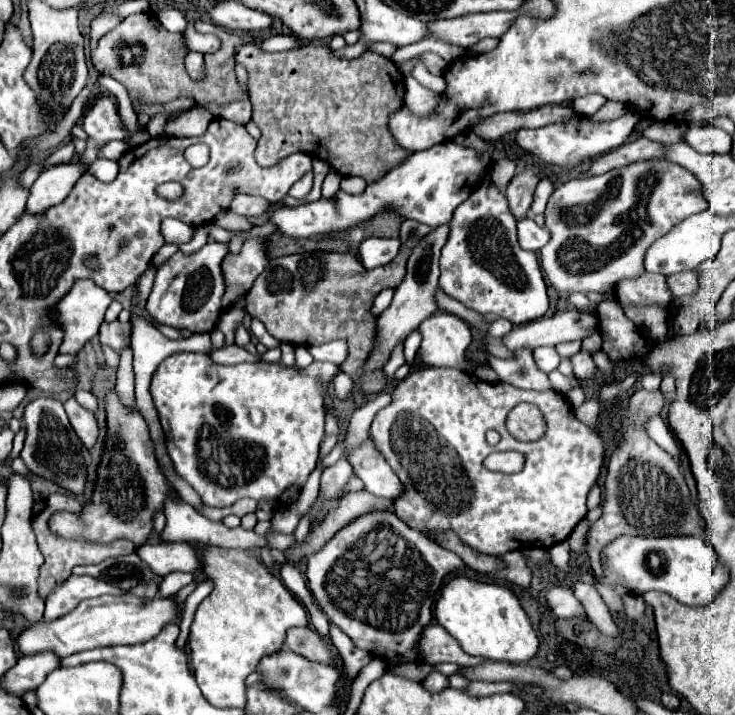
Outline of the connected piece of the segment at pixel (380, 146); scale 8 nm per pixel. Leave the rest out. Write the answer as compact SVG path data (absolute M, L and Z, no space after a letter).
M250 43L236 47L234 57L235 61L242 63L248 71L248 97L252 103L252 121L258 125L258 129L262 133L262 137L258 141L258 149L256 149L256 161L260 165L274 165L278 159L302 151L302 153L310 153L312 157L320 157L320 159L328 161L340 175L362 175L366 181L370 181L370 179L378 177L378 169L390 169L390 167L394 167L394 163L400 163L406 155L410 155L410 151L402 151L402 147L398 147L394 143L394 139L390 139L390 133L386 131L386 115L390 111L396 111L404 103L404 75L388 57L366 51L360 57L348 61L348 59L336 57L328 47L322 47L322 45L304 45L304 47L282 51L282 53L264 53L256 45L250 45Z

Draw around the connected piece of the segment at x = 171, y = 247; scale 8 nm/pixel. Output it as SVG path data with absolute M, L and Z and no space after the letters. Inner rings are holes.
M164 243L160 249L158 249L158 253L154 255L154 263L156 263L156 267L158 265L162 265L172 253L176 253L178 251L178 245L174 245L174 243Z

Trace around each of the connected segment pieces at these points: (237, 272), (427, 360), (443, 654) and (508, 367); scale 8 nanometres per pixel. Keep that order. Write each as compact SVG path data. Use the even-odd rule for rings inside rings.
M252 239L245 241L242 251L238 255L228 253L224 257L224 281L226 281L226 295L224 295L224 309L230 307L240 291L248 291L254 283L254 279L264 271L268 257L264 239Z
M436 311L426 317L420 327L422 343L418 357L428 367L458 367L464 371L474 371L474 363L464 359L464 351L470 345L470 325L456 315ZM434 339L434 341L428 341Z
M428 625L422 633L422 655L426 655L426 663L458 663L462 667L476 667L486 663L484 657L468 655L460 643L440 625Z
M516 351L512 359L496 359L490 355L490 367L498 373L500 381L510 383L518 389L530 391L552 391L548 375L538 371L532 359L532 351Z

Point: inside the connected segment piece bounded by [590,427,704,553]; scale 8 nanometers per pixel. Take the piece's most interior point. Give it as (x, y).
(646, 494)

